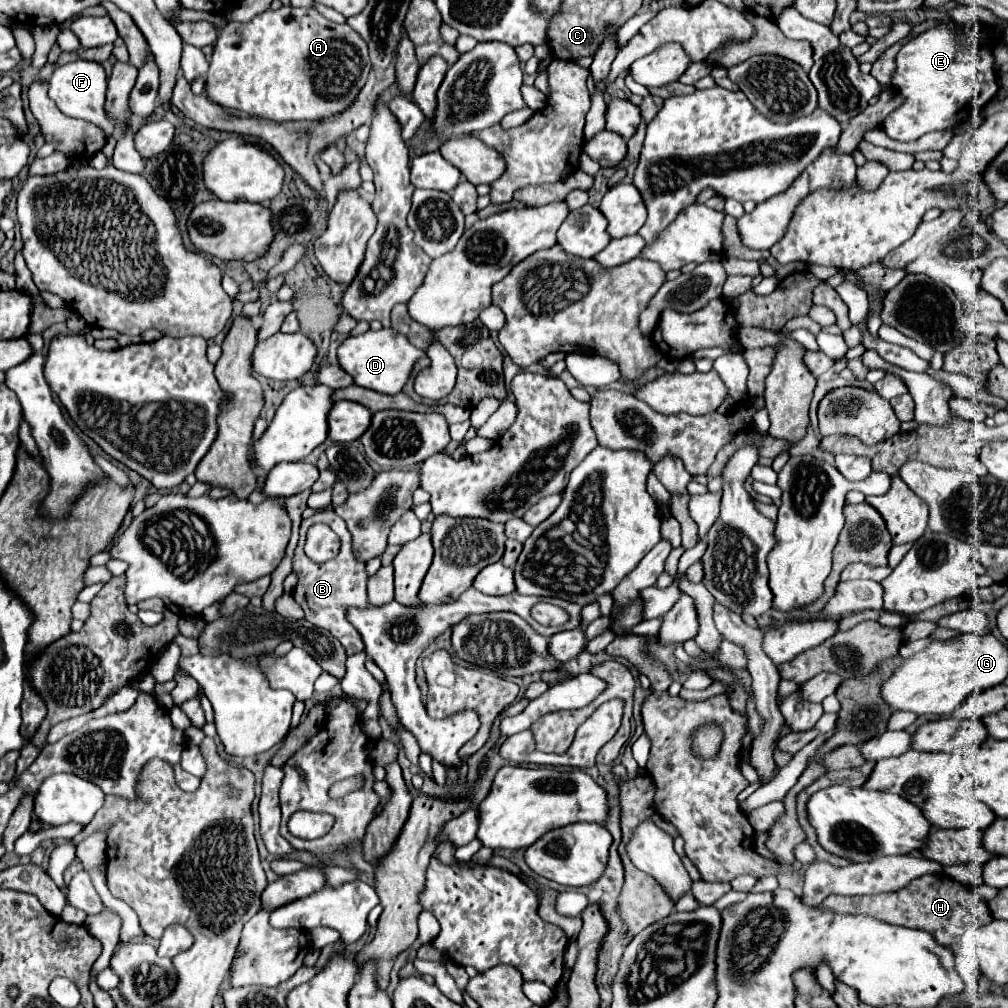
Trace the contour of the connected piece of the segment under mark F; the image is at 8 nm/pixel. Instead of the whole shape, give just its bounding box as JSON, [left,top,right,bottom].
[50,60,114,136]

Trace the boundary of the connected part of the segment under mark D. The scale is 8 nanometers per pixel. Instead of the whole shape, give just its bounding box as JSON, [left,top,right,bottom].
[338,328,424,396]

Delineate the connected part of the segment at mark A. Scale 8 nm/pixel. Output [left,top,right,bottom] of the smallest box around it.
[206,6,370,120]

